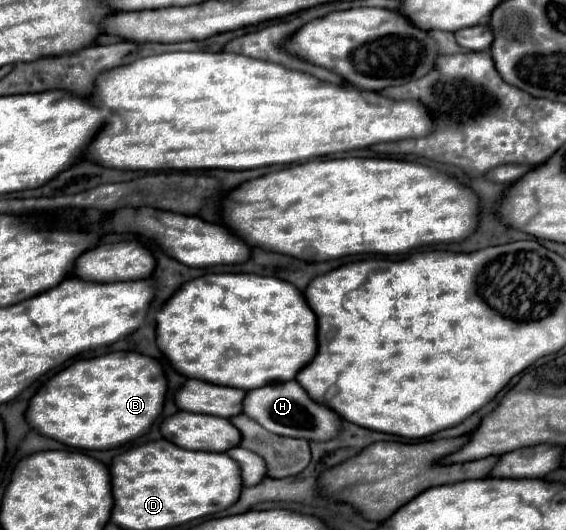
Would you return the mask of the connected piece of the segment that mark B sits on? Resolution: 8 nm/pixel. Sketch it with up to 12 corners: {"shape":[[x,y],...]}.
{"shape":[[77,359],[31,397],[37,433],[85,451],[145,435],[157,359]]}

